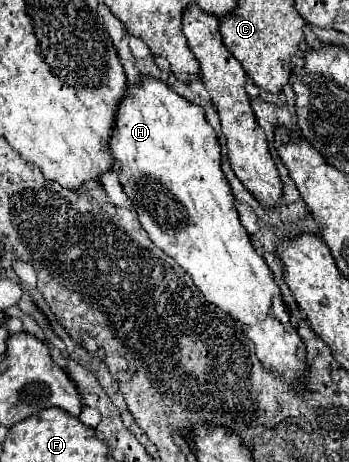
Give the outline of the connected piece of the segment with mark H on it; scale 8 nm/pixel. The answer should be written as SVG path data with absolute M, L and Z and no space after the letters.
M140 75L140 81L138 83L128 83L126 87L128 95L124 95L124 99L118 103L118 111L116 111L116 123L114 123L114 129L112 129L112 137L110 137L110 151L114 155L114 171L118 173L118 179L120 179L120 185L122 189L126 191L126 195L132 199L132 205L138 213L138 221L140 225L144 227L144 231L148 233L148 237L152 239L152 243L156 243L156 247L160 247L166 255L170 255L184 271L190 273L190 277L194 279L196 287L204 293L204 297L218 305L222 311L226 311L228 315L232 315L246 331L246 337L254 341L256 345L256 355L258 359L262 359L264 367L266 369L272 369L276 373L280 373L288 383L294 383L296 379L302 377L302 371L306 371L306 363L304 363L304 343L302 339L298 337L296 329L292 327L290 323L290 317L286 313L286 305L282 301L282 295L280 295L280 289L278 285L274 283L274 277L272 277L272 271L268 269L266 261L254 251L252 243L250 243L250 237L246 233L246 229L242 227L240 219L238 219L238 211L234 207L234 195L230 191L230 185L220 169L220 145L218 145L218 139L216 139L216 133L214 129L208 125L208 121L204 119L204 109L192 101L188 101L186 97L178 95L174 89L170 89L166 83L162 83L160 79L152 79L152 77L144 77Z

